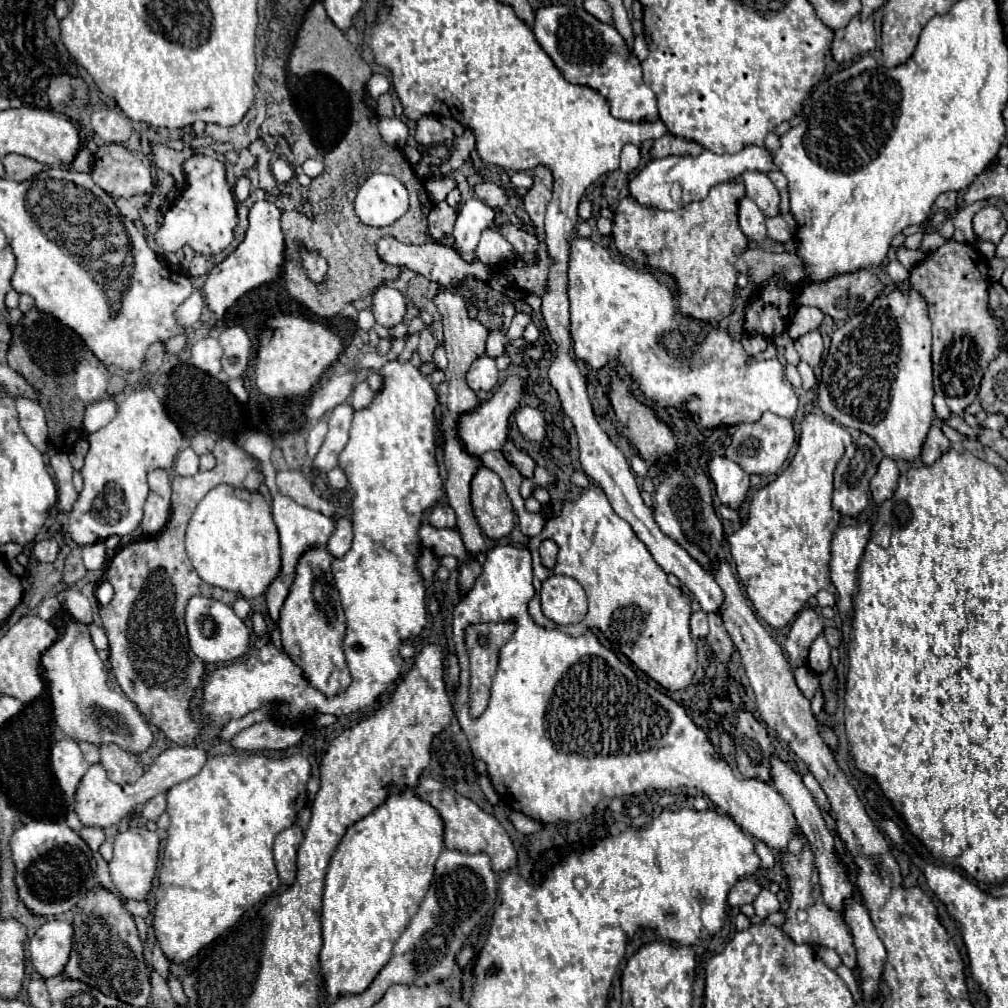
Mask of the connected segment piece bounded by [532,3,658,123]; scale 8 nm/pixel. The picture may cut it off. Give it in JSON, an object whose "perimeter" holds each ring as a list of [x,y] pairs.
{"perimeter":[[[548,5],[534,13],[532,31],[542,49],[552,57],[564,77],[578,85],[588,85],[610,101],[610,113],[622,121],[656,121],[656,95],[642,81],[640,61],[628,51],[614,25],[604,25],[580,5]]]}

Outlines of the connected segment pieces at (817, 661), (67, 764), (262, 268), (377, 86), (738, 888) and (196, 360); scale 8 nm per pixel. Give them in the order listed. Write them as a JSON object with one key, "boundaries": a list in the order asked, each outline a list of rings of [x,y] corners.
{"boundaries":[[[[824,635],[816,637],[816,641],[812,643],[810,655],[808,655],[808,665],[816,673],[824,673],[830,667],[830,645],[826,643]]],[[[70,737],[58,739],[52,745],[52,769],[54,775],[64,791],[64,795],[68,799],[72,799],[80,779],[84,777],[84,773],[88,771],[88,763],[82,757],[82,751],[78,747],[78,743]]],[[[258,201],[250,207],[250,227],[246,231],[244,241],[222,261],[218,263],[206,277],[202,293],[206,305],[212,313],[222,315],[236,299],[240,299],[246,291],[270,283],[278,277],[280,267],[286,259],[285,235],[280,229],[281,211],[272,201]]],[[[372,75],[370,77],[370,81],[368,81],[368,85],[366,85],[366,91],[368,91],[368,95],[372,97],[372,99],[378,99],[382,93],[386,93],[390,89],[390,83],[386,81],[386,77],[384,75]]],[[[740,879],[728,893],[728,905],[740,907],[744,903],[752,903],[756,893],[760,893],[760,887],[754,879]]],[[[214,337],[200,339],[198,343],[192,345],[192,351],[190,351],[192,365],[196,365],[198,369],[210,373],[212,377],[216,377],[222,371],[220,357],[222,357],[222,349],[220,349],[218,339],[214,339]]]]}

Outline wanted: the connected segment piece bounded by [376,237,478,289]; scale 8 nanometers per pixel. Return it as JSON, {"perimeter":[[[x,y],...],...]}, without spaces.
{"perimeter":[[[380,237],[380,241],[376,243],[378,255],[384,263],[388,265],[396,265],[396,267],[406,267],[412,269],[420,275],[424,275],[426,279],[446,287],[446,289],[458,289],[462,285],[462,279],[468,273],[478,273],[476,263],[468,265],[450,245],[442,245],[442,243],[424,243],[424,245],[406,245],[394,237]]]}

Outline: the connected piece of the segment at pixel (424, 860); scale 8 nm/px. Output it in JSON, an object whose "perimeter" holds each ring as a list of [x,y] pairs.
{"perimeter":[[[394,793],[376,811],[354,823],[342,837],[328,867],[322,905],[324,947],[320,951],[320,975],[324,979],[326,993],[332,999],[364,993],[392,957],[394,941],[418,913],[418,907],[432,883],[434,863],[444,849],[442,829],[440,815],[424,799],[414,793]]]}

